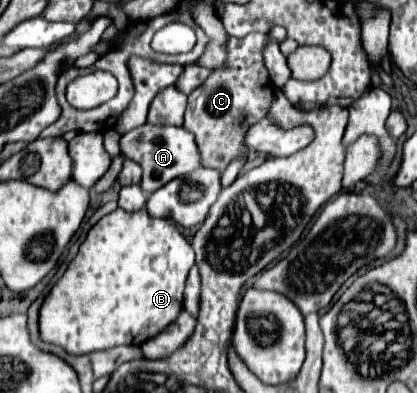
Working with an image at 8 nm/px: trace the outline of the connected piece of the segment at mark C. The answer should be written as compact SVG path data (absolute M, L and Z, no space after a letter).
M265 34L229 38L225 64L221 68L215 68L209 78L189 94L185 128L195 136L201 164L207 168L225 170L235 156L247 154L247 146L243 140L245 132L267 114L269 102L273 98L273 88L261 56L263 46Z

